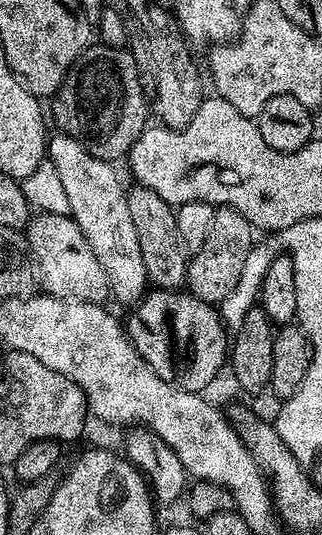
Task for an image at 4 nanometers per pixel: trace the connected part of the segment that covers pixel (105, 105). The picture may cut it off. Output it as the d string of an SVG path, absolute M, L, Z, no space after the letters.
M94 45L69 69L63 84L51 99L53 118L57 121L56 129L69 134L76 142L83 144L83 148L87 152L91 152L91 156L102 158L103 161L110 164L116 163L116 158L124 159L130 148L133 147L134 135L129 134L129 130L136 131L146 125L145 90L141 87L140 80L127 67L121 66L125 62L125 58L121 54L124 53L118 52L112 46Z

